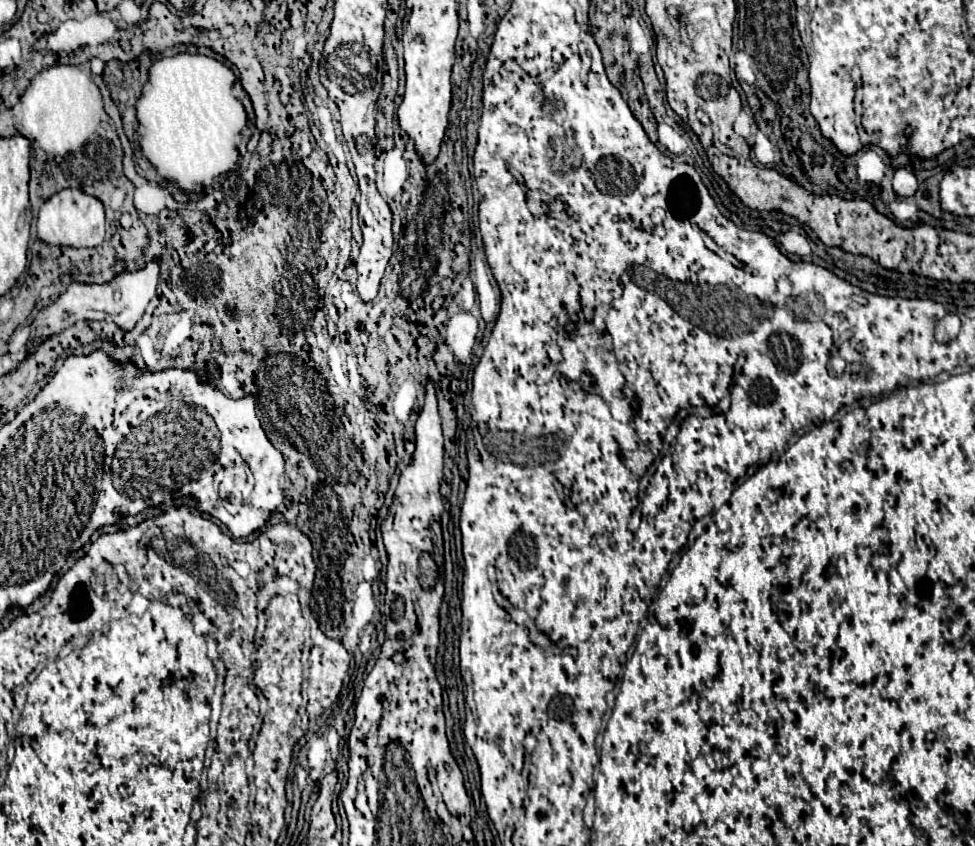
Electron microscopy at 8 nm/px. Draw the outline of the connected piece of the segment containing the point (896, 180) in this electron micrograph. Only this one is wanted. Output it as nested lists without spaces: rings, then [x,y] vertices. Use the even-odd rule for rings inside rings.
[[[897,168],[892,180],[893,190],[896,196],[913,196],[917,192],[917,176],[911,168]],[[901,190],[901,192],[899,192]]]

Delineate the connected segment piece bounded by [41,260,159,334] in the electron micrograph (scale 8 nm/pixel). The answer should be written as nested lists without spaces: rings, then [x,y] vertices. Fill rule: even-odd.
[[[151,260],[145,268],[135,272],[125,270],[105,284],[71,282],[67,290],[51,306],[45,308],[45,312],[41,310],[41,318],[45,316],[43,320],[51,320],[51,334],[69,328],[71,324],[75,324],[75,320],[109,320],[125,330],[133,330],[137,320],[143,316],[147,304],[155,296],[157,282],[159,282],[159,260]]]

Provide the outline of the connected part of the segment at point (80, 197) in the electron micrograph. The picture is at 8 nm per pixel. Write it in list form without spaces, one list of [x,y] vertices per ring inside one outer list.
[[[59,190],[47,202],[43,202],[37,216],[37,234],[43,242],[91,248],[105,240],[105,210],[103,202],[83,190]]]

